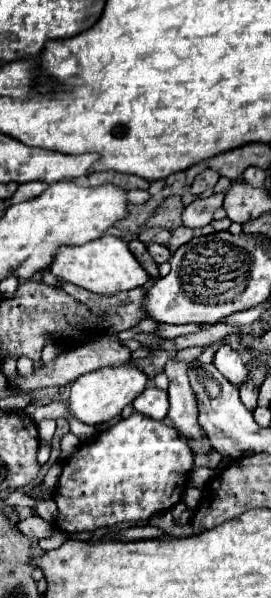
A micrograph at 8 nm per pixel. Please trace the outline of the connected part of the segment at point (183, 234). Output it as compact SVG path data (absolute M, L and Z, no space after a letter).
M177 228L171 234L171 244L169 246L171 246L171 250L177 250L179 246L183 246L185 242L189 242L195 236L203 236L203 228L197 228L197 230L193 230L193 228Z

